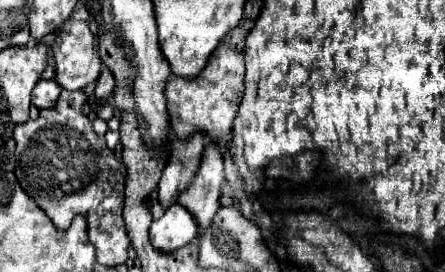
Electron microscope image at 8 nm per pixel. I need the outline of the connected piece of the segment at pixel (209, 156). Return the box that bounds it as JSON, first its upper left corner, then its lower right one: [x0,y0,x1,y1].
[179,142,225,232]

